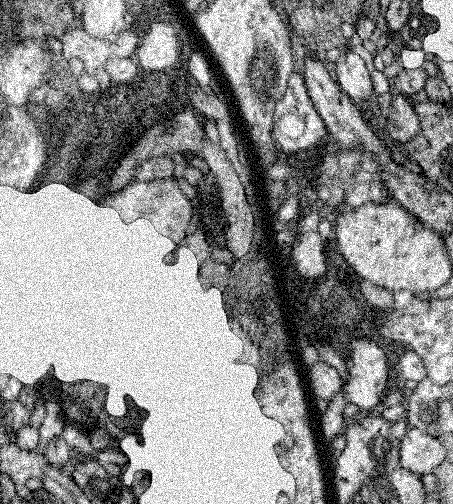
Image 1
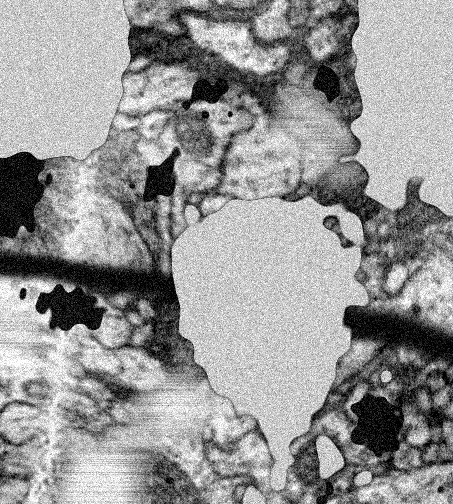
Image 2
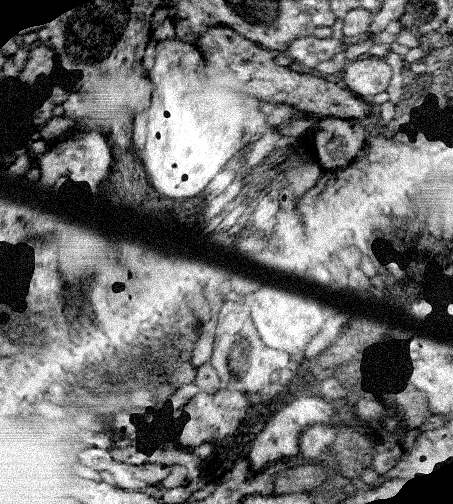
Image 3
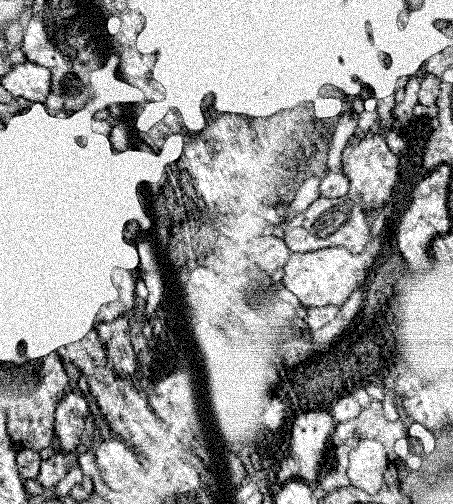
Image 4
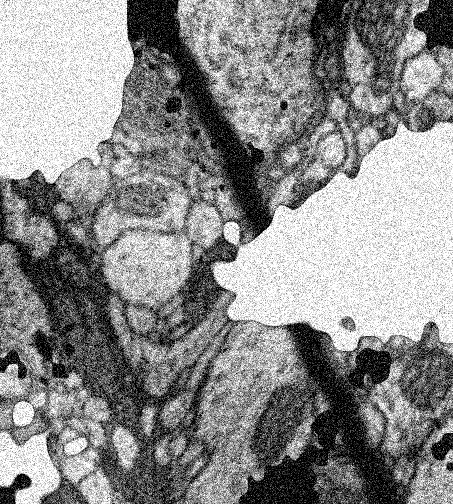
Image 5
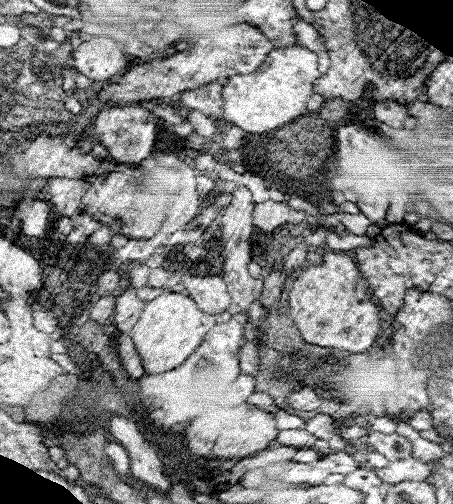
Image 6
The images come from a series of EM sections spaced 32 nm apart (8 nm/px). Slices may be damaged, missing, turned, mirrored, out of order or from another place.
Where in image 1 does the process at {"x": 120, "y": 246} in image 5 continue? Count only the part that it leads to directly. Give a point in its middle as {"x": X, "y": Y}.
{"x": 146, "y": 213}

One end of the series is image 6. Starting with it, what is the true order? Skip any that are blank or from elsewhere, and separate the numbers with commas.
6, 3, 2, 4, 1, 5

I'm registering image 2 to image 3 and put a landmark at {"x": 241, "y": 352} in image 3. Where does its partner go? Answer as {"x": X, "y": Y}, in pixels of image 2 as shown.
{"x": 198, "y": 137}

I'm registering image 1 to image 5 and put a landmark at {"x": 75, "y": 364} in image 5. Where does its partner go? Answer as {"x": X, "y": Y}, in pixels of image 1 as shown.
{"x": 86, "y": 100}

